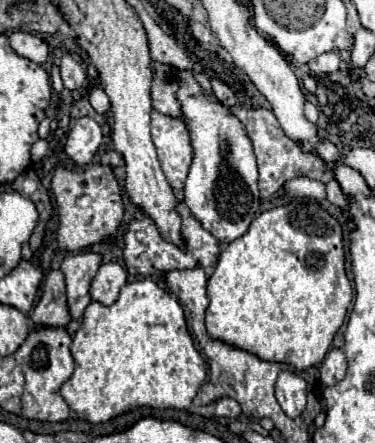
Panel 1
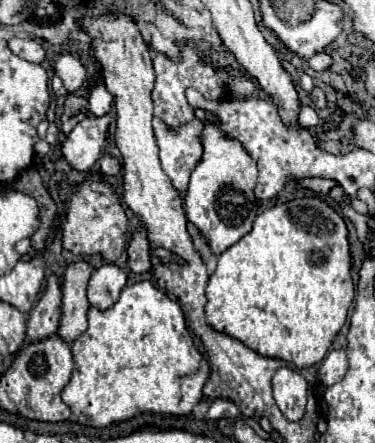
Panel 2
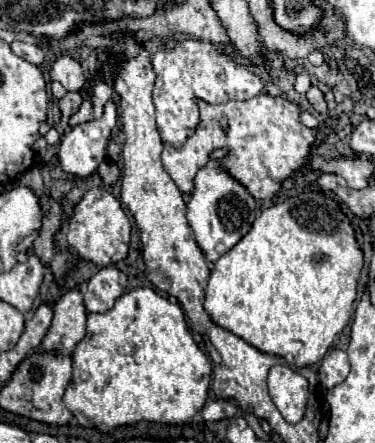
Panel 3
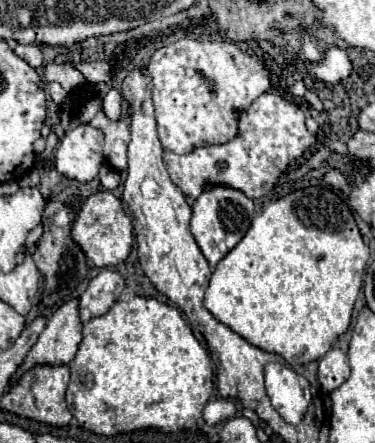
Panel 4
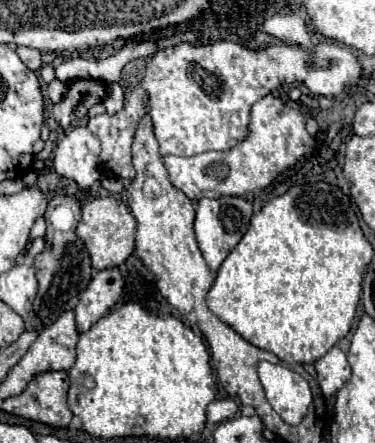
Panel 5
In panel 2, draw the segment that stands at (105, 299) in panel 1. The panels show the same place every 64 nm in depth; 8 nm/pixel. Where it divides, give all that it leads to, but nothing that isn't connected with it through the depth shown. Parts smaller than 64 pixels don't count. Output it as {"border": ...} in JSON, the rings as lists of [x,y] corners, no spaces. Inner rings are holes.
{"border":[[[108,262],[92,274],[88,284],[88,300],[92,306],[106,310],[118,300],[124,286],[126,286],[126,272],[116,264]]]}

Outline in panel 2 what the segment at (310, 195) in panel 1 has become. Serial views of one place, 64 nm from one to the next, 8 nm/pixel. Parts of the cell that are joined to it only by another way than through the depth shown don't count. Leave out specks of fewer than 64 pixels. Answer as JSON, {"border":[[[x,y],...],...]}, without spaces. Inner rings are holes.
{"border":[[[304,178],[298,182],[300,188],[306,188],[306,190],[312,190],[316,194],[328,194],[328,190],[336,184],[332,180],[322,180],[322,178]]]}

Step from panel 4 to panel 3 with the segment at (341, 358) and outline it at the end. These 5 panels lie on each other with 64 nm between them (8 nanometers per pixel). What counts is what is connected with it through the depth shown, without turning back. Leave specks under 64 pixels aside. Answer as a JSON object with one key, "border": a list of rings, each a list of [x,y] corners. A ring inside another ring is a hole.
{"border":[[[334,348],[324,356],[318,376],[320,376],[320,382],[324,388],[334,388],[348,376],[348,372],[350,372],[350,362],[348,362],[346,352]]]}

